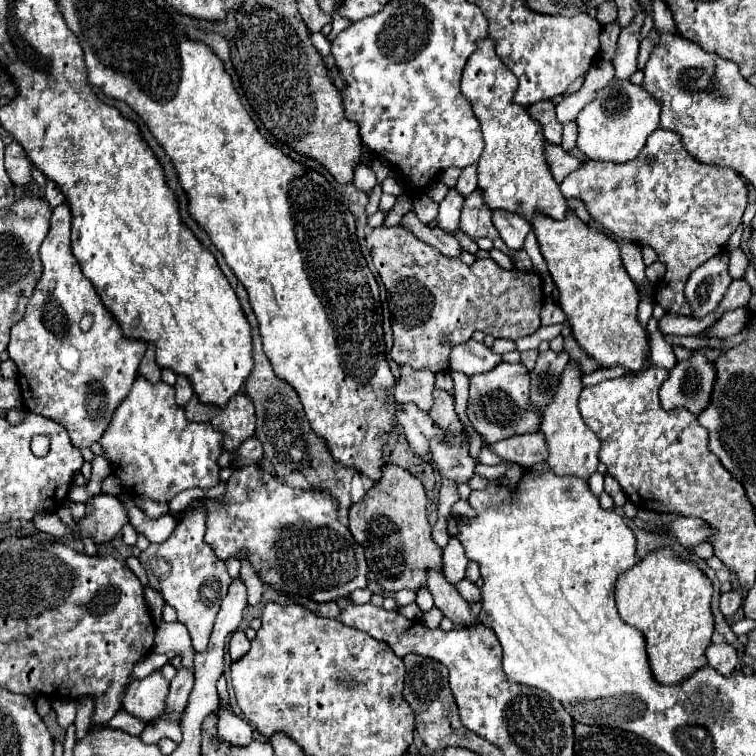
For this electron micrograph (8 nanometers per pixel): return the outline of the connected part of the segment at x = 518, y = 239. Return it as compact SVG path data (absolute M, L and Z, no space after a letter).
M494 212L494 226L498 228L502 240L516 250L524 248L524 240L526 234L532 230L532 226L518 214L510 214L510 212Z

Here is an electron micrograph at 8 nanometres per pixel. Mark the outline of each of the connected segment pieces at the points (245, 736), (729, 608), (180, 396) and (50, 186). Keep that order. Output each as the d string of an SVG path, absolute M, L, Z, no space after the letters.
M220 700L216 710L216 738L230 746L248 746L252 742L252 728L232 708Z
M732 590L732 592L722 594L722 598L720 598L720 612L724 616L732 616L740 606L742 606L742 598L740 598L738 592Z
M178 376L178 380L176 380L176 404L178 406L184 406L192 396L194 396L194 392L192 392L192 386L190 386L190 382L188 382L188 378L182 378L182 376Z
M48 180L48 182L46 182L46 202L48 202L48 206L50 206L50 208L60 206L60 204L64 202L64 194L60 192L60 188L58 188L52 180Z

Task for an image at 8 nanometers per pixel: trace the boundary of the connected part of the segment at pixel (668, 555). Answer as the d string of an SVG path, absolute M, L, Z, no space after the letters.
M668 548L650 552L616 582L616 604L620 618L636 626L646 638L652 676L660 684L678 684L706 666L706 648L714 632L710 610L712 582L696 564L676 558Z

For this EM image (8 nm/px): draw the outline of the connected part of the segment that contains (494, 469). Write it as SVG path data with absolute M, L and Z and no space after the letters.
M478 464L476 466L476 474L482 476L482 478L486 478L486 480L498 480L508 470L510 470L510 464L498 464L498 466L482 466L482 464Z

